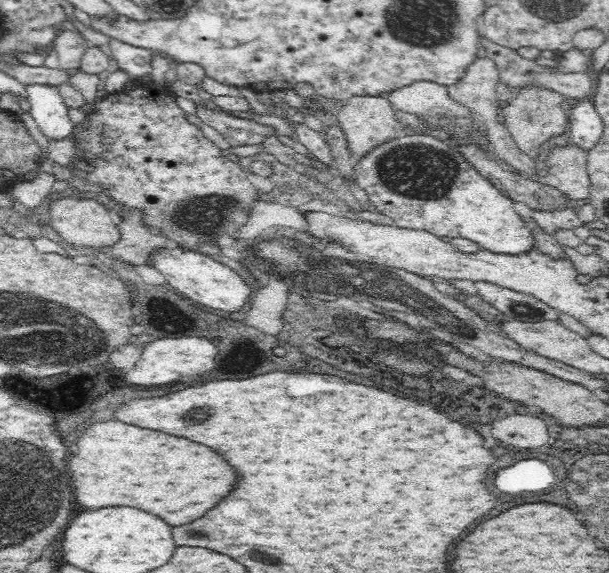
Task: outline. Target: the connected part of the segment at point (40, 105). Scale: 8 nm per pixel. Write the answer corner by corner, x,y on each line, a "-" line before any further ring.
26,84
35,126
47,140
65,140
75,124
68,117
68,108
55,86

